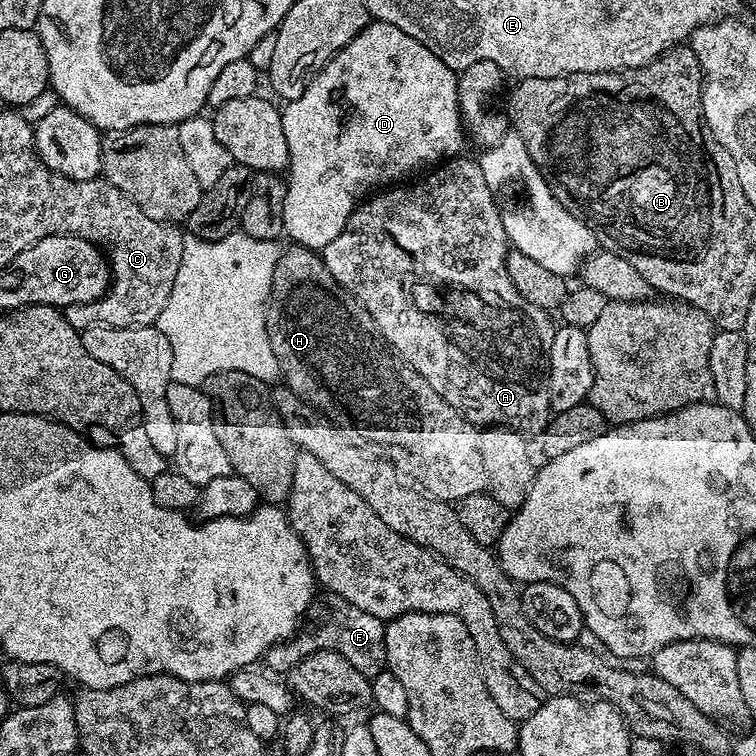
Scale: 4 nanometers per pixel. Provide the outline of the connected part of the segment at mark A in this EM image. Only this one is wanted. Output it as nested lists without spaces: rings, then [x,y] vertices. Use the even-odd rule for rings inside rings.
[[[449,159],[420,178],[425,178],[425,180],[420,180],[417,184],[405,183],[403,186],[392,186],[387,190],[380,190],[369,195],[367,199],[357,204],[342,234],[338,234],[338,238],[334,238],[334,242],[330,242],[330,246],[322,250],[324,265],[326,270],[330,270],[330,274],[334,274],[336,283],[341,284],[371,314],[380,335],[384,337],[384,343],[412,371],[417,372],[446,403],[454,406],[467,420],[471,420],[477,426],[503,426],[514,429],[525,438],[536,438],[543,432],[553,415],[548,393],[548,355],[552,339],[556,337],[557,325],[552,324],[552,316],[547,311],[531,305],[515,289],[514,282],[507,273],[510,245],[504,229],[501,209],[496,209],[496,202],[492,198],[494,190],[489,187],[475,159],[460,159]]]

